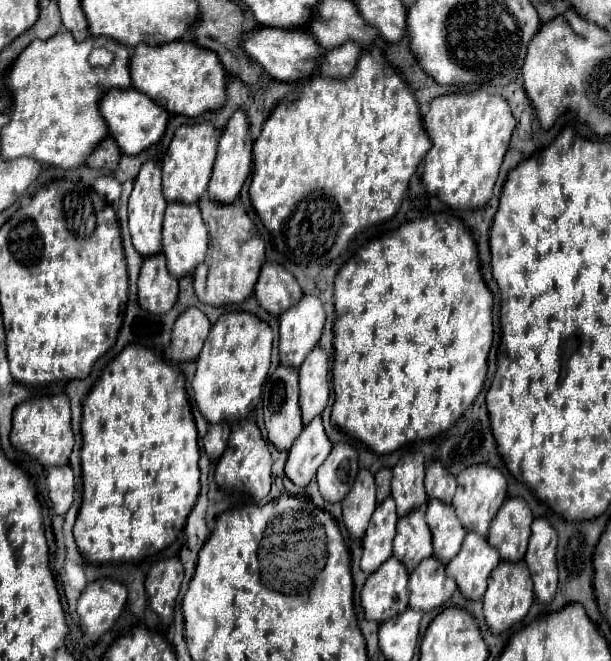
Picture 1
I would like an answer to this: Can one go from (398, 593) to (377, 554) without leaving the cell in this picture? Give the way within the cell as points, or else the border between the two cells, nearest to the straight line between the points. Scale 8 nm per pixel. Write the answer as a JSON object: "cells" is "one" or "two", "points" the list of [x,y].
{"cells":"two","points":[[368,575],[376,572],[379,566],[382,566],[383,562],[386,562],[392,555]]}

